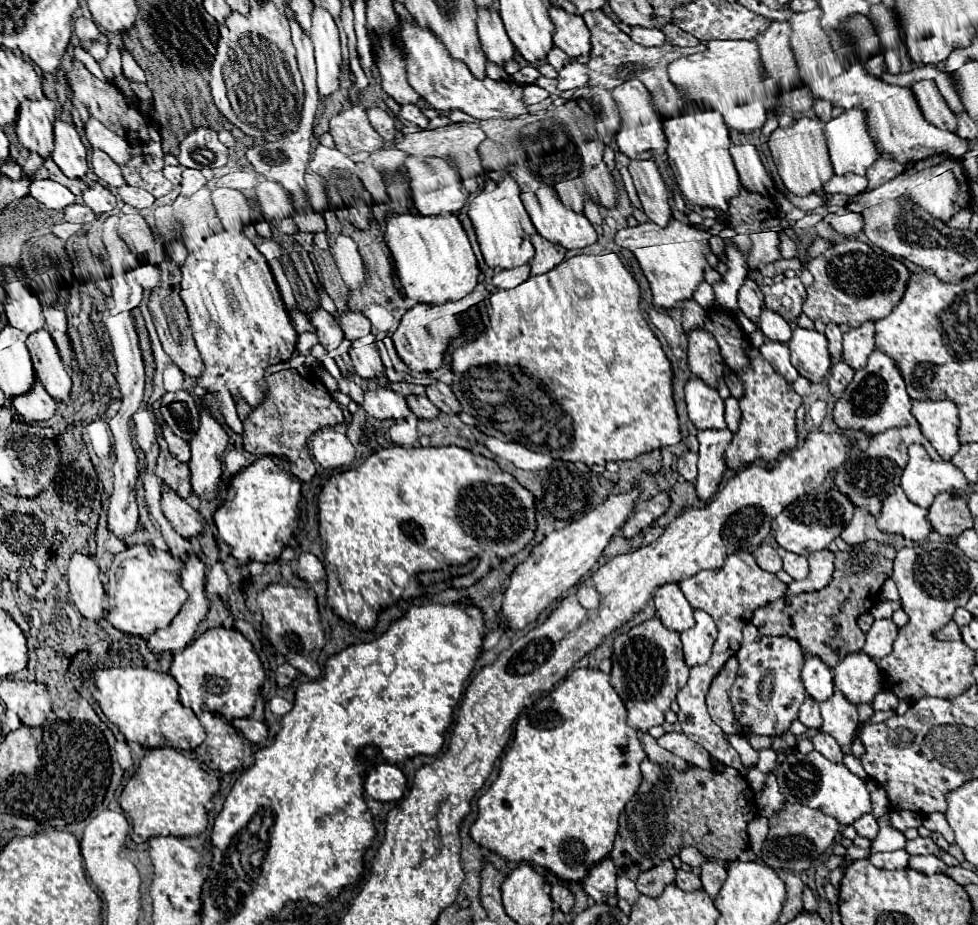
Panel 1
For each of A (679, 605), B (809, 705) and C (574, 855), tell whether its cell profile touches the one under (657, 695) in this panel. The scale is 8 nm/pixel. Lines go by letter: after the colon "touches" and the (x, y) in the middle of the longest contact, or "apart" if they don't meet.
A: touches (665, 626)
B: apart
C: touches (623, 705)

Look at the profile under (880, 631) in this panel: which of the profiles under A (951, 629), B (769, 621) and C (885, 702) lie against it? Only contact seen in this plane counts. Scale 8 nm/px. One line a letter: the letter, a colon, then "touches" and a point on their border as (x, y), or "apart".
A: apart
B: touches (864, 641)
C: apart

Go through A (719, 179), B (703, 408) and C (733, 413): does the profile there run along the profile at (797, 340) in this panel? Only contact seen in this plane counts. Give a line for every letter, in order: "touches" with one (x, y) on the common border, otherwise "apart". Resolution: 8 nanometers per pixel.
A: apart
B: apart
C: apart

